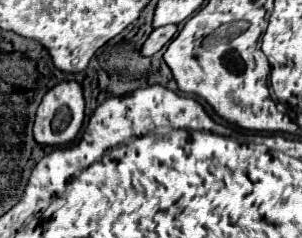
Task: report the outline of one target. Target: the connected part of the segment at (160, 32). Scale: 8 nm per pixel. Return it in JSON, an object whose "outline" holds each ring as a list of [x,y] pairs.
{"outline":[[[158,27],[150,33],[150,37],[146,39],[146,43],[142,45],[142,55],[144,57],[152,57],[154,53],[158,53],[166,43],[172,41],[172,37],[176,35],[178,27]]]}

